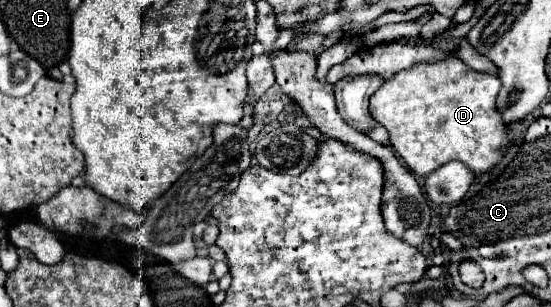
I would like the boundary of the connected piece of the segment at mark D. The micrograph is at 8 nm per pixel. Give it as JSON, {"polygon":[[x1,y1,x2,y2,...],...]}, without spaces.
{"polygon":[[449,55,433,63,415,63,413,67,403,69,387,79,371,95,371,115,387,129,393,149,403,157,415,175,425,177,439,165,445,165,453,159,463,161,475,173,487,173,505,157,509,147,509,129,501,123,501,113,495,109,499,89,501,81,495,75,473,71,461,59]]}

